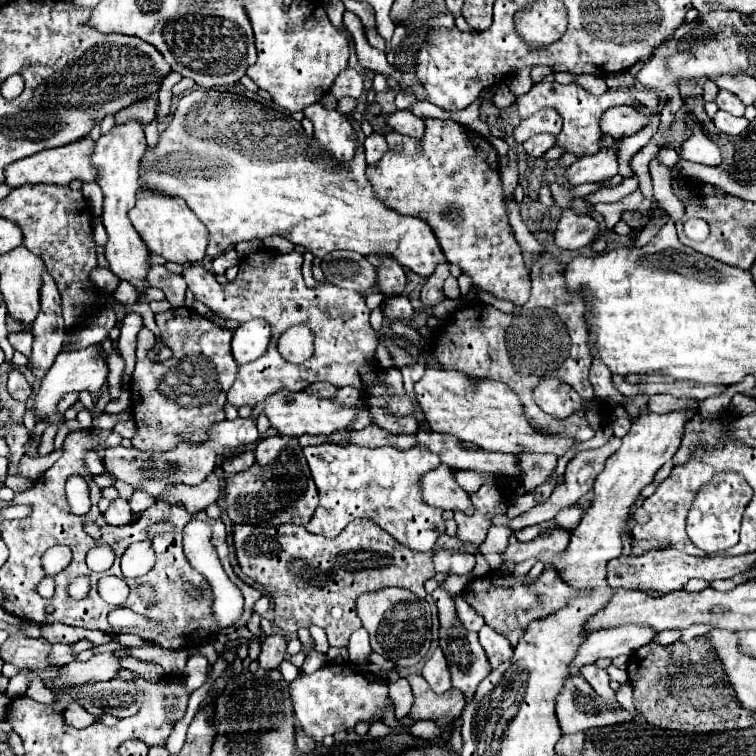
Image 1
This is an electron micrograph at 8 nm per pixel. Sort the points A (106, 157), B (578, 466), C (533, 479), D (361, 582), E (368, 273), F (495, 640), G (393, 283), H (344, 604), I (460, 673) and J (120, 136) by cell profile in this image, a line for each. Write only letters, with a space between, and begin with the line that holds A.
A J
B
C
D H
E
F
G
I

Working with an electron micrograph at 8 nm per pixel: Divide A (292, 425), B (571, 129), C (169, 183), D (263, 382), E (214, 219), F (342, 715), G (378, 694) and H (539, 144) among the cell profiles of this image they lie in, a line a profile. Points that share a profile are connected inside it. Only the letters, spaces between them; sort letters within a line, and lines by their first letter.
A
B
C E
D
F G
H

